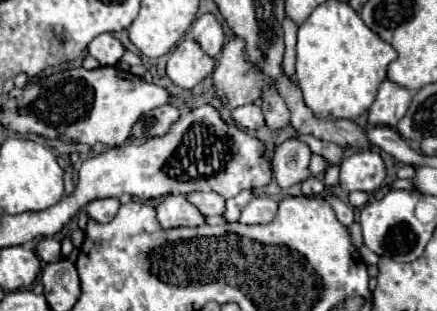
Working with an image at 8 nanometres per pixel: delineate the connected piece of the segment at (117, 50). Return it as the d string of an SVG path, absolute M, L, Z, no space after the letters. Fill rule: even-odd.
M101 33L101 35L97 35L97 37L89 43L87 51L89 51L101 65L115 65L115 63L123 57L125 47L123 47L123 43L121 43L119 39L115 39L111 33Z

